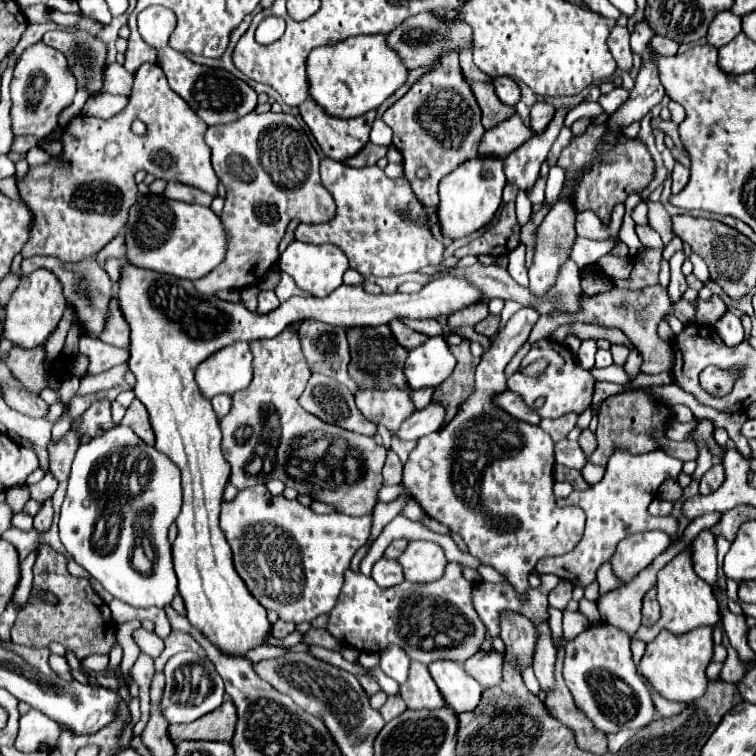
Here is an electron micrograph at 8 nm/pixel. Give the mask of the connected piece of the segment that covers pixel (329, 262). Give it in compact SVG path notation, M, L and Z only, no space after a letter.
M293 240L279 258L279 270L289 274L301 290L305 290L313 296L319 296L319 298L327 296L331 290L335 290L343 284L343 274L347 268L349 268L347 256L343 252L339 252L339 248L335 248L333 244L313 246L313 244Z

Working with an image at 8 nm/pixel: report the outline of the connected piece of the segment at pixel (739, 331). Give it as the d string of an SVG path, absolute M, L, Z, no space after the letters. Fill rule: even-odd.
M725 312L717 324L715 324L715 330L719 332L721 340L727 344L727 346L735 346L735 344L741 344L745 340L745 332L743 332L743 326L741 326L741 320L731 314L731 312Z

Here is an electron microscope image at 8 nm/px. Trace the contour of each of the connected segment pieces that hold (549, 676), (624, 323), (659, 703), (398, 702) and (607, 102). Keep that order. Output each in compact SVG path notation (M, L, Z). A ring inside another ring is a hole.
M537 624L537 630L539 630L539 642L537 642L537 648L535 648L535 664L533 664L533 670L535 670L535 676L541 684L541 690L545 694L553 692L555 688L555 648L553 648L553 642L551 642L551 632L549 632L549 624Z
M659 284L643 288L643 290L627 290L627 288L613 288L603 294L595 294L591 298L583 298L583 308L577 314L557 314L557 316L541 316L533 326L528 338L530 344L541 338L547 338L561 324L565 322L587 322L587 324L599 324L606 328L620 329L633 343L635 348L643 354L641 372L643 374L659 374L659 372L671 372L673 368L673 348L669 342L663 342L657 334L659 322L669 314L671 300L667 296L667 290Z
M649 686L649 690L651 690L651 696L653 696L653 704L655 704L655 710L661 714L661 716L675 716L675 714L679 714L687 704L679 704L679 702L669 702L669 700L665 700L663 696L659 696L651 686Z
M397 694L397 696L389 696L387 702L385 702L385 706L383 706L379 712L381 712L381 716L383 716L385 722L391 722L391 720L393 720L395 716L399 716L403 710L407 710L407 706L405 706L403 698Z
M615 88L613 92L599 96L597 102L601 104L603 110L607 110L607 114L611 114L611 112L615 112L627 98L629 98L629 92L627 92L627 90L623 90L623 88Z

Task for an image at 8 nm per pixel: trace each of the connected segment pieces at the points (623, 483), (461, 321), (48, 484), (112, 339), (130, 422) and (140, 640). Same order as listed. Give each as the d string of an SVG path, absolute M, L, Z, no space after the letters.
M615 450L607 462L605 468L605 476L599 484L581 490L581 492L571 492L567 498L557 500L557 504L567 506L579 506L585 510L587 514L587 526L585 526L585 536L583 540L575 546L573 552L557 556L557 558L543 558L537 564L537 572L539 574L555 574L563 580L569 580L573 586L589 586L591 582L595 582L595 574L599 570L599 566L603 562L609 562L617 544L633 532L639 530L665 530L671 540L675 542L677 536L677 528L679 522L677 518L657 518L651 516L647 512L647 506L651 504L651 500L657 496L657 488L663 484L665 478L669 476L679 476L683 470L683 462L669 456L667 452L655 450L649 454L629 454L625 450Z
M481 302L481 304L473 304L473 306L469 306L469 308L463 308L463 310L459 310L459 312L455 312L455 314L451 314L449 316L449 320L447 320L447 326L451 328L451 330L457 330L457 328L465 328L465 326L475 326L477 322L481 322L483 318L487 318L487 304L485 302Z
M47 472L45 478L33 486L29 486L29 492L31 492L31 498L37 500L37 502L45 502L47 498L53 496L53 492L57 490L57 480Z
M117 300L109 304L109 320L105 326L105 332L101 334L101 340L107 344L113 344L117 348L129 348L129 328L125 324L125 318L121 316Z
M133 400L133 404L126 410L125 418L121 420L123 426L129 426L145 444L155 444L153 428L149 421L147 409L139 400Z
M145 628L135 630L133 640L141 648L141 652L151 656L151 658L157 658L163 652L163 640L155 632L147 632Z

